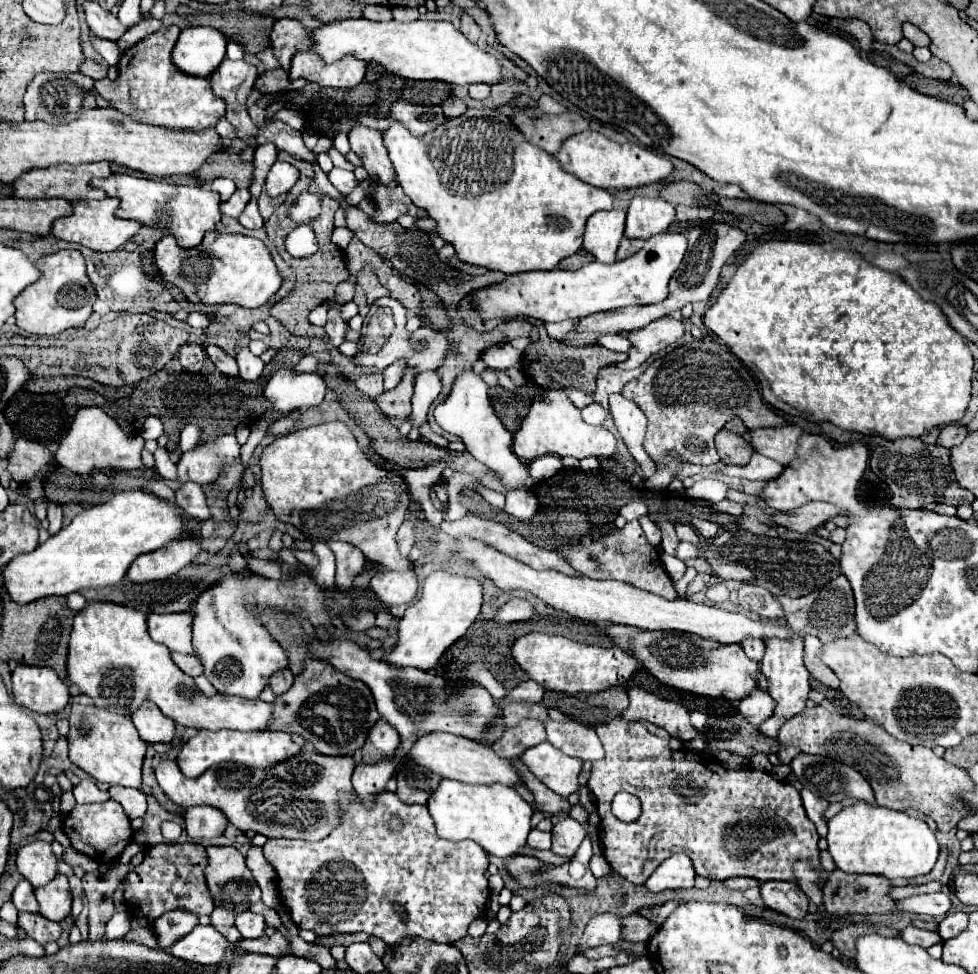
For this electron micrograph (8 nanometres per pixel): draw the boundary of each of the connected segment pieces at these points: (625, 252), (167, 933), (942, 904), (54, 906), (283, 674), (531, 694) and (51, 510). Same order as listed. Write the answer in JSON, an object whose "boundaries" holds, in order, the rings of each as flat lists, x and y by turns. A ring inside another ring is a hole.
{"boundaries":[[[623,237,621,239,621,245,619,245,619,251,617,251,617,259,627,259,631,255,635,255,639,249,643,247,643,239,627,239]],[[167,911,159,919,155,919,153,927,159,939,159,947,167,949,175,939,187,935,195,925,199,923,197,915,191,915,189,911]],[[931,893,931,895,913,895,899,901,899,907,909,913,930,916,945,916,951,908,951,899,947,893]],[[57,873,55,879,35,889,39,901,39,913,51,921,61,921,71,913,71,891,65,875]],[[283,669,283,671,277,671,273,677,271,677,271,683,269,687,275,691,275,695,283,695,285,691,289,691,293,685,293,673,289,669]],[[529,679,529,681,523,681,523,683,521,683,521,687,515,687,515,689,509,693,509,697,507,697,507,699,539,703,539,701,543,699,543,693,545,693,545,689,543,689,539,683,535,683,533,679]],[[47,503,47,519,49,519,49,533,57,533,61,529,61,505,57,503]]]}

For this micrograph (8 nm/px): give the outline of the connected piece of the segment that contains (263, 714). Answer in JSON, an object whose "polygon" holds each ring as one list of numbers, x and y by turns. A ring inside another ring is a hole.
{"polygon":[[89,601,75,615,67,673,81,693,93,697,97,707,107,707,121,715,131,715,145,699,151,699,167,717,195,729,265,731,271,725,273,703,261,699,249,701,221,693,205,699,205,695,195,687,193,677,179,671,171,661,169,649,149,637,147,613,135,611,129,605]]}

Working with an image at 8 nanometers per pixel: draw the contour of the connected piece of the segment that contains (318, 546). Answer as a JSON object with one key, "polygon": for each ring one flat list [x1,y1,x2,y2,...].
{"polygon":[[315,543,313,551,319,557,319,565,311,571,311,575,319,585,325,587,325,583,333,581,335,577,335,555,327,543]]}

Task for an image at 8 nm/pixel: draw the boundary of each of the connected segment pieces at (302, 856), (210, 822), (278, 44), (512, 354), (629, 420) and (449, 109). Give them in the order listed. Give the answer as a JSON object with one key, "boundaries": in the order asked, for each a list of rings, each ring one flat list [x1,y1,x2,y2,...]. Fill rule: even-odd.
{"boundaries":[[[391,791,377,793,375,799,373,799,373,807,367,807,365,801,359,795,355,795,355,793,343,793,343,795,339,795,339,809,341,809,341,823,331,831,331,835,327,835,321,841,311,843,311,841,301,841,301,839,267,839,267,843,263,845,263,853,265,853,267,861,277,871,277,887,279,887,281,903,291,913,293,921,299,927,303,927,303,929,315,931,317,935,335,935,335,933,365,931,367,935,375,935,375,937,383,939,387,945,393,945,393,943,401,941,405,935,417,935,417,937,423,937,423,939,429,939,429,941,435,941,435,943,453,943,453,941,463,939,467,935,469,923,475,917,481,917,485,913,487,899,489,899,489,887,487,887,487,865,489,865,489,859,487,859,487,853,483,851,483,847,479,847,475,841,469,841,469,839,467,841,451,843,451,841,445,841,445,839,437,837,435,823,431,819,427,807,425,805,407,805,407,803,401,803,399,797,395,793,391,793],[391,815,397,815,403,821,403,831,401,833,391,833,387,829,387,823,391,819],[393,901,401,903,407,909,407,921,401,921,399,915,393,911,393,907,391,907]],[[195,805,185,809,185,831,191,839,203,839,203,837,215,837,221,835,227,827,227,817,209,805]],[[277,19,271,31,271,47,281,61,281,67,287,71,291,65,291,57,297,51,311,49,311,27,303,25,295,19]],[[495,345,489,347,483,353,483,361,491,367,491,369,509,369,509,367,521,367,523,361,523,351,513,347,513,345]],[[621,393,609,395,609,409,617,423,617,431,621,439,625,441,633,459,639,463,643,477,651,479,655,473,655,463,643,451,643,435,645,435,645,425,647,425,643,411,633,401,625,399]],[[451,96,442,104,442,109,445,117,447,117,447,119,452,119,459,115,463,115,467,110,467,106,464,100]]]}

